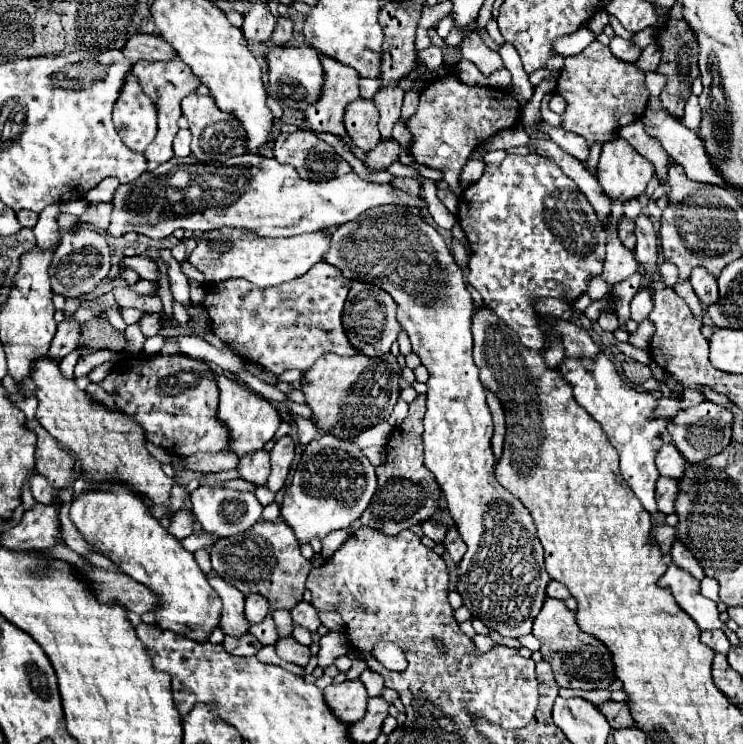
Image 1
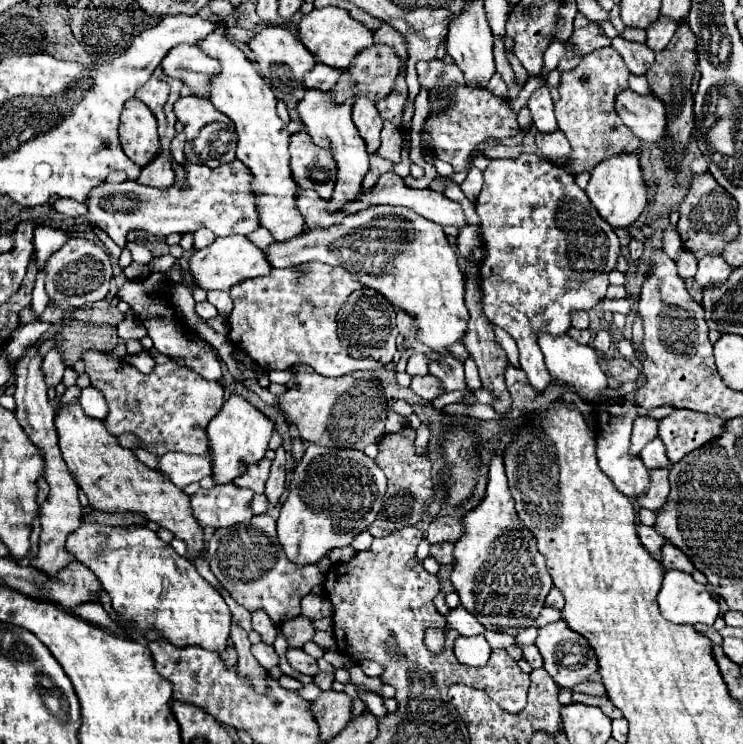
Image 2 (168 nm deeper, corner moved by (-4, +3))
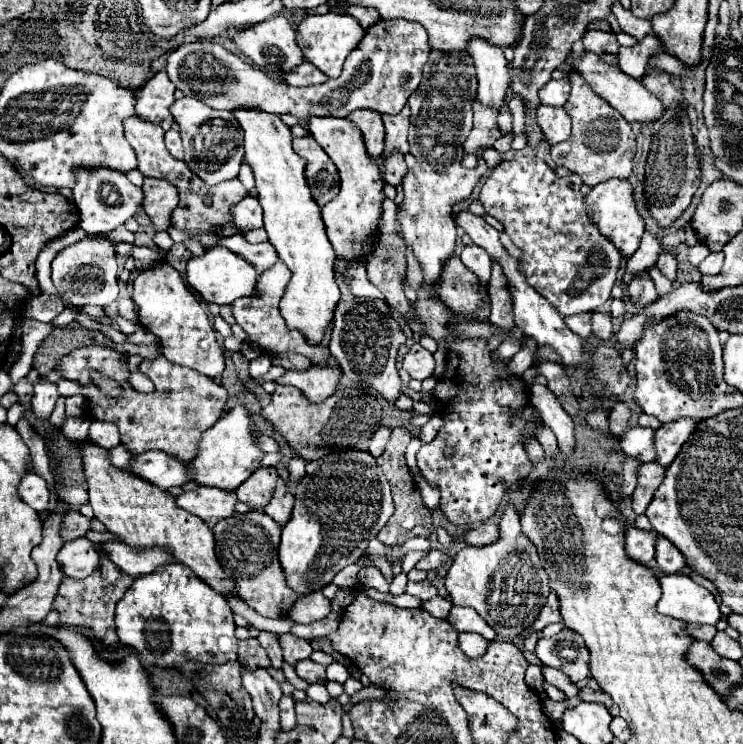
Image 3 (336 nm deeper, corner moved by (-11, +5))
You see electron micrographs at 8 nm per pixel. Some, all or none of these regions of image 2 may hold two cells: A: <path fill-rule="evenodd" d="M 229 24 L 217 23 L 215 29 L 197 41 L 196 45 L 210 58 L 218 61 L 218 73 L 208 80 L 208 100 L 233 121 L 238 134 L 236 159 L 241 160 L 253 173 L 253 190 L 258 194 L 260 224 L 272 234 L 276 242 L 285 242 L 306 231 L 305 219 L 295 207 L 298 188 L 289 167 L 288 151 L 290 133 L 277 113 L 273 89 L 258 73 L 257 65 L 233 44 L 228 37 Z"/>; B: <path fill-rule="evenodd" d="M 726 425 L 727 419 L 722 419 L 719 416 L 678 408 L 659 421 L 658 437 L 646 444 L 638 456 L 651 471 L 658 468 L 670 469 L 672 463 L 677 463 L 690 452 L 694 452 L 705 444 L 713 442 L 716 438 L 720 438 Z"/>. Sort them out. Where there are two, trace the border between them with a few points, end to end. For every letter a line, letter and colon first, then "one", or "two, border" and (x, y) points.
A: one
B: two, border (657, 437), (664, 444), (666, 456), (671, 463)

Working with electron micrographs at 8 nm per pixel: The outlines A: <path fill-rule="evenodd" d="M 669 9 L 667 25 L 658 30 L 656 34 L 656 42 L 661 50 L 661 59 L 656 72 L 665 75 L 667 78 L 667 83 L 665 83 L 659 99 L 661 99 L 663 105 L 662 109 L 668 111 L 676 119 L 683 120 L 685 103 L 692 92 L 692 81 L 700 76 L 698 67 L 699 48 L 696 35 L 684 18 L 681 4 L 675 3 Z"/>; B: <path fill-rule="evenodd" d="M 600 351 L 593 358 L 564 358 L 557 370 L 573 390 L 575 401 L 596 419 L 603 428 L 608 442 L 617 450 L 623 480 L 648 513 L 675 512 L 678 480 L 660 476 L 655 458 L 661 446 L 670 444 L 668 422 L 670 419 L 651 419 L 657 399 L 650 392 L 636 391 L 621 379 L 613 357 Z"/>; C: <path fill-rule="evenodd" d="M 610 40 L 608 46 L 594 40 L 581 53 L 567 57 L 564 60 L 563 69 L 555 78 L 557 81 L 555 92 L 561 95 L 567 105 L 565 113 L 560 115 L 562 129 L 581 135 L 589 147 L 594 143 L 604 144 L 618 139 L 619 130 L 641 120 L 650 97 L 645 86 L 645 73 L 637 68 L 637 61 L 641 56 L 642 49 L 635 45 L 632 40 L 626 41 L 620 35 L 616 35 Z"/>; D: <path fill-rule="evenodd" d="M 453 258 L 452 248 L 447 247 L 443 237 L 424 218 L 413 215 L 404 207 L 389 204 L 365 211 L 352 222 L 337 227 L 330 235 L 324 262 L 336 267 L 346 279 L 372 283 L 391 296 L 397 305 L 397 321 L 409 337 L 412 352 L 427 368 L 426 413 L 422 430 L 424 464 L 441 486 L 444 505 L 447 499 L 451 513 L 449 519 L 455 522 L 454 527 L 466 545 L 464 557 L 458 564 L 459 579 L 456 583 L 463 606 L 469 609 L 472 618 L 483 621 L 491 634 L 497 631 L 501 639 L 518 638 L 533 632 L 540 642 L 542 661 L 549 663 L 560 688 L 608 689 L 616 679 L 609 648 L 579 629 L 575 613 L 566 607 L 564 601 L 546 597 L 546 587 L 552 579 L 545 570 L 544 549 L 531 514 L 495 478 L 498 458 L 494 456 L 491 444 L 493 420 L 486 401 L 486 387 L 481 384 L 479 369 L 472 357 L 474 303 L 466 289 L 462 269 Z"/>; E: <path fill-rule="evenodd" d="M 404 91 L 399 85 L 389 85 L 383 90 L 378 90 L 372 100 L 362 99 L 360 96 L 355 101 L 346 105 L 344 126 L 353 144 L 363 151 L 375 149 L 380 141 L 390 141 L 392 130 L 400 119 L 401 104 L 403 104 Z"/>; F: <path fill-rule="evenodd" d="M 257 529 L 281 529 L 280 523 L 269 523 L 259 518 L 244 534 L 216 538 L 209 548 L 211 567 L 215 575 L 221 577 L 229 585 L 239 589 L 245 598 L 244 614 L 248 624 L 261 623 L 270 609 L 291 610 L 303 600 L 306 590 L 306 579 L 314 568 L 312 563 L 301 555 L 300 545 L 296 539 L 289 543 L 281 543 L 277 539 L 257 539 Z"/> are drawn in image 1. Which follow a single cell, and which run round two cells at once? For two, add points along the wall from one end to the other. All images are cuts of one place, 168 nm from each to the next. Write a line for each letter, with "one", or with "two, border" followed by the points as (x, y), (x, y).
A: one
B: two, border (659, 475), (655, 483), (655, 503), (658, 510)
C: two, border (608, 45), (608, 48), (618, 58), (636, 64)
D: two, border (546, 597), (532, 621), (532, 631)
E: two, border (372, 99), (379, 115), (377, 128), (380, 140)
F: two, border (246, 597), (249, 594), (258, 593), (268, 603), (270, 608)

